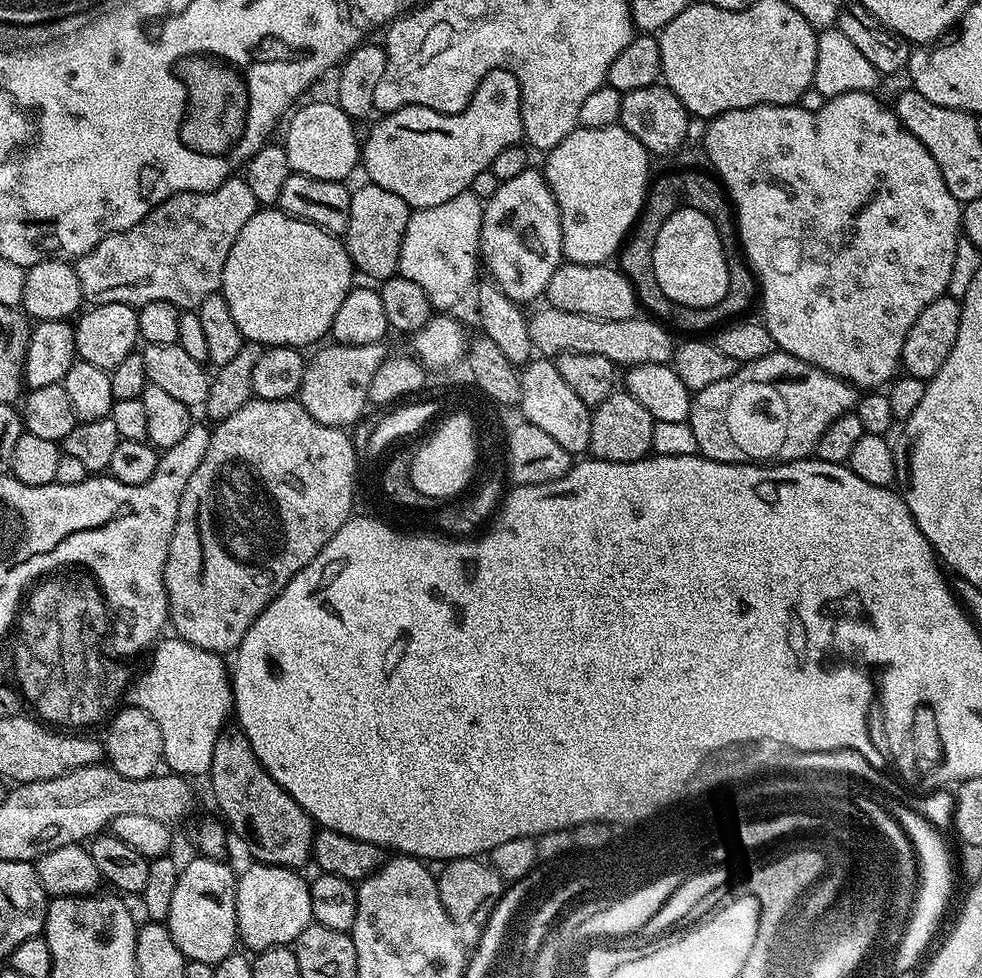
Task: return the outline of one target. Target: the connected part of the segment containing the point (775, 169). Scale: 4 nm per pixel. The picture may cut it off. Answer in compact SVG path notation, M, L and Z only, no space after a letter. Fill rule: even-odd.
M872 92L844 93L825 99L824 105L816 109L800 108L796 104L759 104L730 110L707 121L702 141L711 171L718 177L734 209L739 247L756 274L758 296L761 301L764 299L762 323L770 330L770 338L774 338L779 351L794 354L794 358L802 358L802 362L810 362L855 384L860 390L883 389L897 375L901 367L902 346L906 342L906 334L910 334L910 326L914 326L918 314L922 314L922 310L926 310L934 298L948 291L954 250L962 238L962 208L954 194L946 190L938 162L930 158L930 150L926 150L926 146L918 142L914 134L901 126L895 111L889 105L887 108L876 96Z

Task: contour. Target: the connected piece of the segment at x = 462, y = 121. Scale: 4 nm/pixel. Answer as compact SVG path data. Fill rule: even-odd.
M505 68L485 74L463 112L451 116L426 106L410 106L381 115L379 119L376 125L371 125L368 137L362 144L362 172L364 168L368 175L365 177L371 183L382 186L382 190L390 190L390 194L398 194L398 198L402 198L402 202L406 202L412 210L442 206L442 202L450 202L450 198L469 191L474 178L489 171L494 158L498 158L502 150L519 145L524 140L518 78L514 78L514 74Z

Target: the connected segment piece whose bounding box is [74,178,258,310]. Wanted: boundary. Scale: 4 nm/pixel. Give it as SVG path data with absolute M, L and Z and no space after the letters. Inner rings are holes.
M243 178L222 182L209 192L180 192L151 208L143 220L106 237L75 261L78 282L89 305L170 302L181 310L195 310L210 294L220 292L222 270L242 226L258 205Z

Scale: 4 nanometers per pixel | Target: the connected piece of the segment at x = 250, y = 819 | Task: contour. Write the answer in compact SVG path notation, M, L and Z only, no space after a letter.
M225 730L220 733L218 742L214 742L214 758L207 775L212 779L212 792L216 795L216 804L221 812L219 815L227 821L233 833L241 832L252 843L252 852L256 855L253 857L259 863L300 870L304 863L307 865L311 861L314 835L312 817L302 810L302 806L298 806L298 802L294 802L294 798L290 798L290 794L286 794L286 790L282 790L282 786L278 786L278 782L274 782L274 778L270 778L243 732Z

